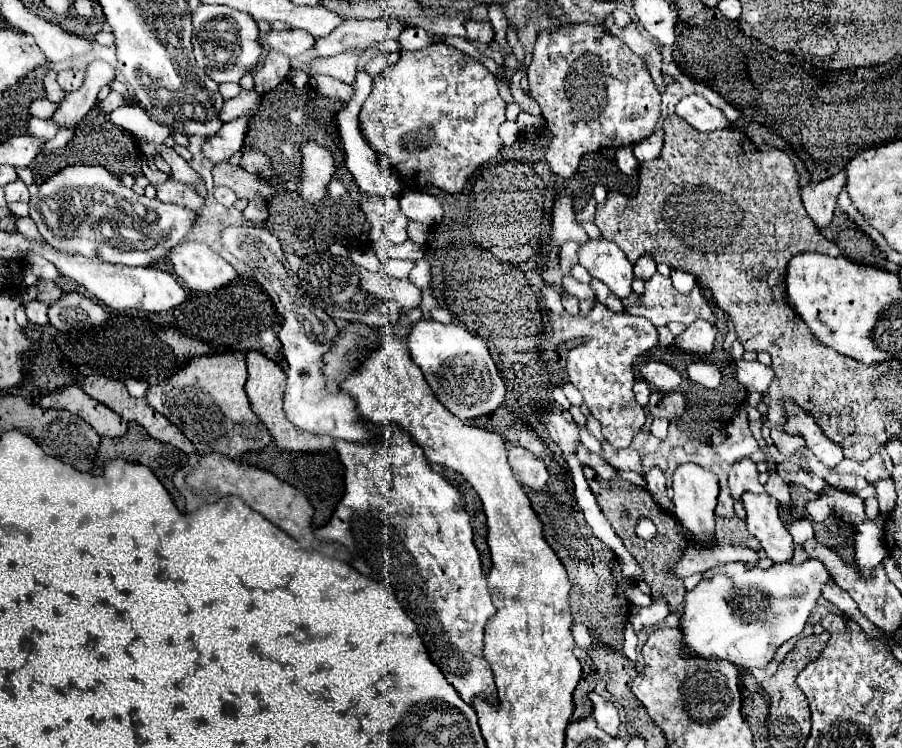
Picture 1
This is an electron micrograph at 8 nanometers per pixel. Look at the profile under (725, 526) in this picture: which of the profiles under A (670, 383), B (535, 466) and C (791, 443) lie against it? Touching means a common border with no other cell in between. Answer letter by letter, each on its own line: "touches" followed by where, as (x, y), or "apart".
A: apart
B: apart
C: apart

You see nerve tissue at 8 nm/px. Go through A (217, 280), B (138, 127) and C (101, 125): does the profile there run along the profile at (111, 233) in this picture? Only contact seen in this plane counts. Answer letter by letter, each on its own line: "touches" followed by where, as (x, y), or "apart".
A: touches (175, 246)
B: apart
C: touches (82, 164)

